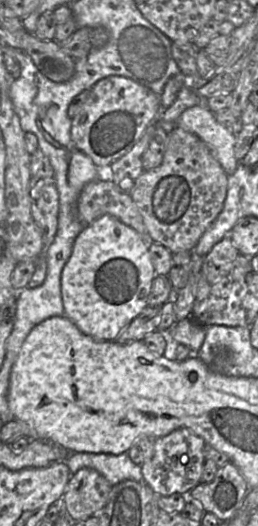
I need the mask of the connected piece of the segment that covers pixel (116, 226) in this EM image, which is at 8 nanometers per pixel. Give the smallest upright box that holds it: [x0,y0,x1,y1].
[61,215,156,341]

